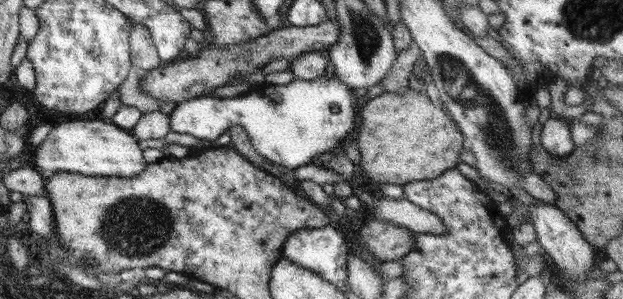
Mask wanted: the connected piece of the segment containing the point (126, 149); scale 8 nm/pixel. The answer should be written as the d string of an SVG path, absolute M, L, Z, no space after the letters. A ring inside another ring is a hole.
M74 120L54 125L47 138L34 149L32 165L44 178L59 172L75 172L86 176L118 176L134 178L148 166L136 137L109 120Z

